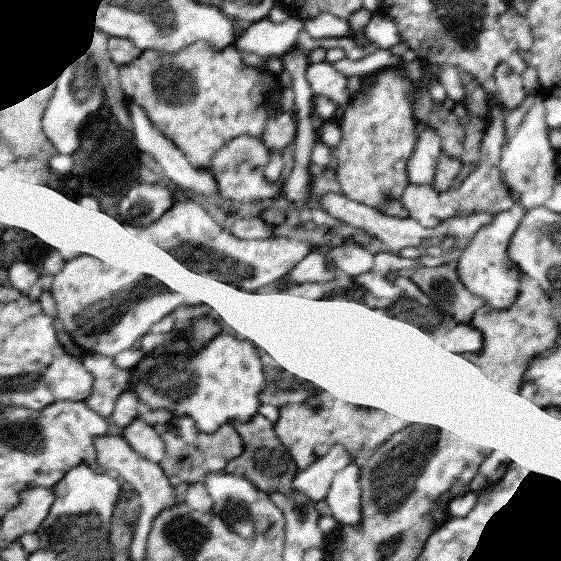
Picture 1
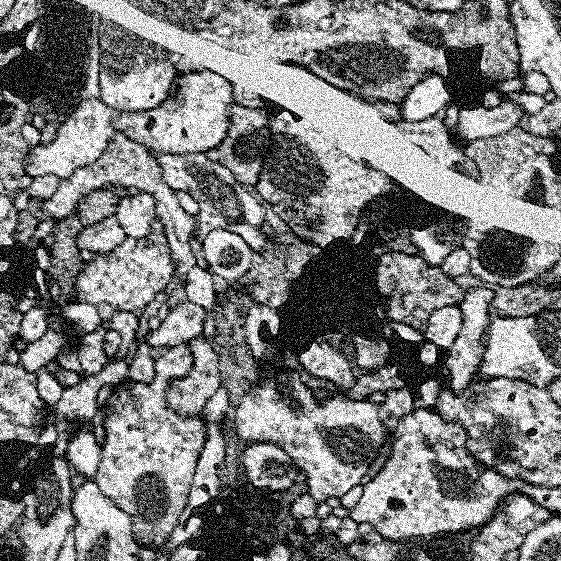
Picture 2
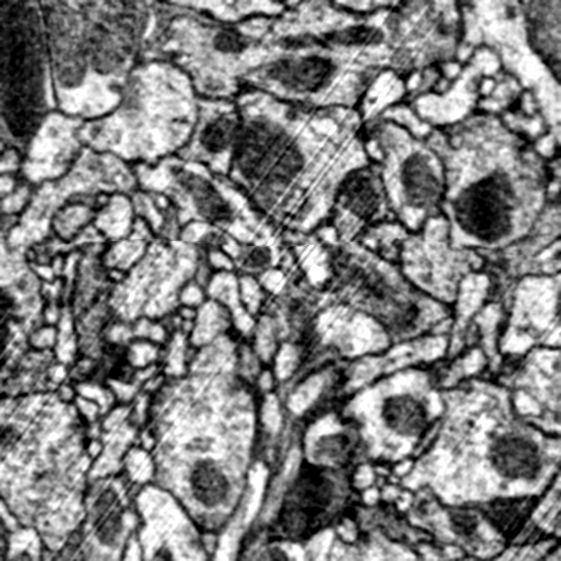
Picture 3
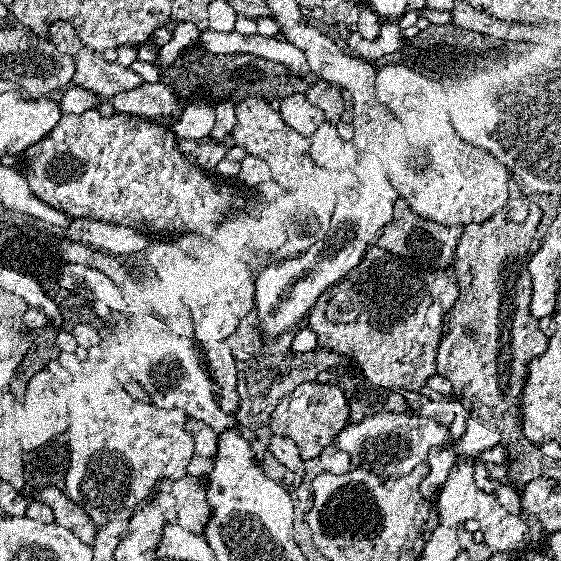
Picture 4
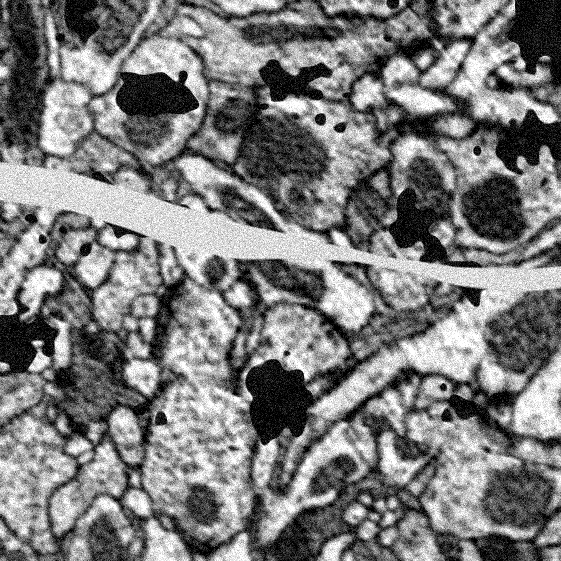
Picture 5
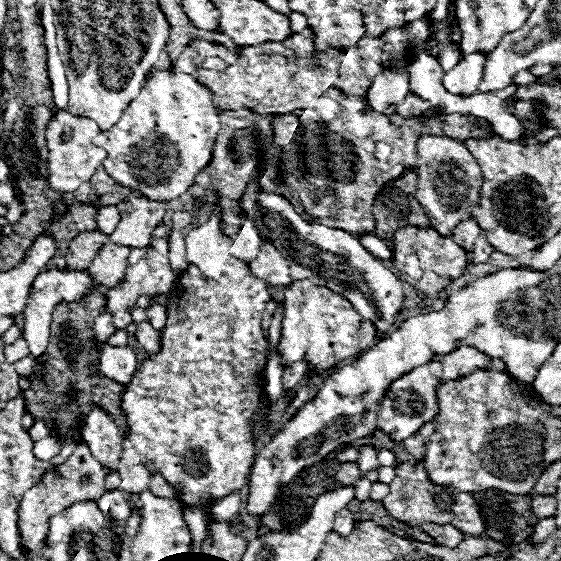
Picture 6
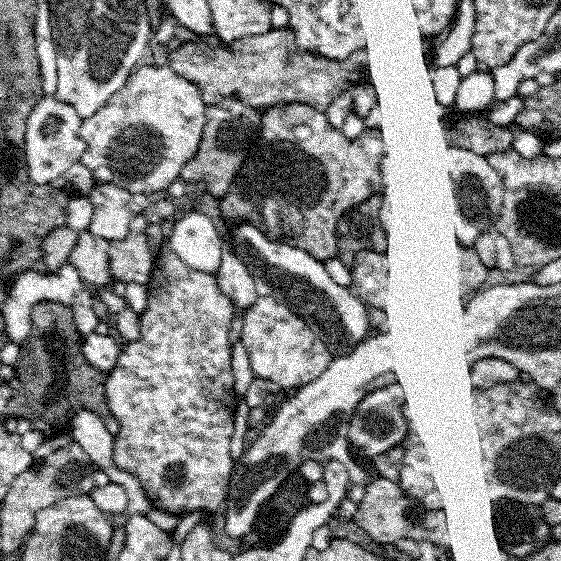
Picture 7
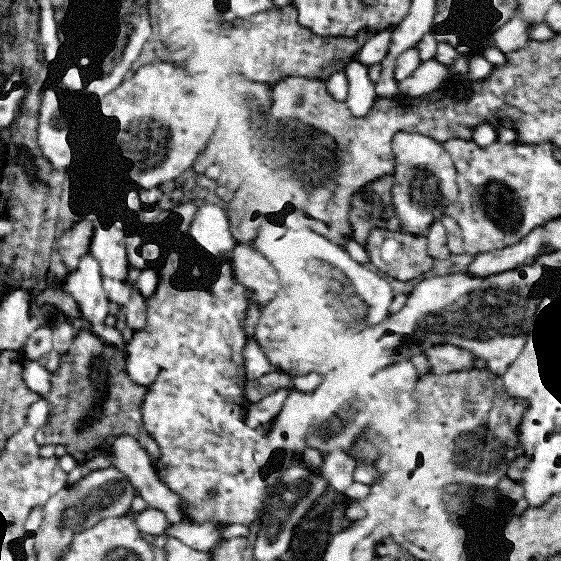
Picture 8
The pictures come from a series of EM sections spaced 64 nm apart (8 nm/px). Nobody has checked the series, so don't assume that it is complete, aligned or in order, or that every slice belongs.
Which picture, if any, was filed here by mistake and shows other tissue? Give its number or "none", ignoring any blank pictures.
none

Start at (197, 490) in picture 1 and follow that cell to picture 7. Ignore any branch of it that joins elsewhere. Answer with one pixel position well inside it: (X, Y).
(486, 247)

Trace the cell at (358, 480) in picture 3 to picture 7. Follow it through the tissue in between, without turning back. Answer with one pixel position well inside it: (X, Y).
(318, 491)

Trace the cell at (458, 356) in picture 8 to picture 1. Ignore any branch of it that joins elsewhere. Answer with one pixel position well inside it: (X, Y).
(226, 378)

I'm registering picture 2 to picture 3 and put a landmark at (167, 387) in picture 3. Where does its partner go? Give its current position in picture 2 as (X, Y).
(128, 381)

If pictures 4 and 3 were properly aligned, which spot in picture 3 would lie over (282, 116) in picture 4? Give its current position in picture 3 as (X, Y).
(133, 270)

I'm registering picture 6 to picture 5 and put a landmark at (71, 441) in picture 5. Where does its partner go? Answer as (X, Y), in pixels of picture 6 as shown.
(47, 441)

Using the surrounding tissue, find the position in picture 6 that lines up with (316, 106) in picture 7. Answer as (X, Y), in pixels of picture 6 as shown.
(351, 88)

